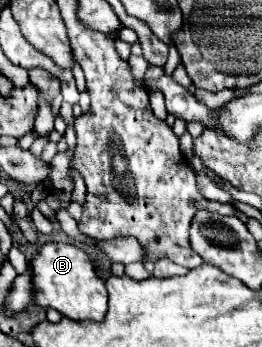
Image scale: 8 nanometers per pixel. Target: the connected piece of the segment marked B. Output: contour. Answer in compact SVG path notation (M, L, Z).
M44 244L30 260L32 292L38 308L54 308L70 320L102 320L108 310L108 292L104 280L92 266L88 254L74 244Z

